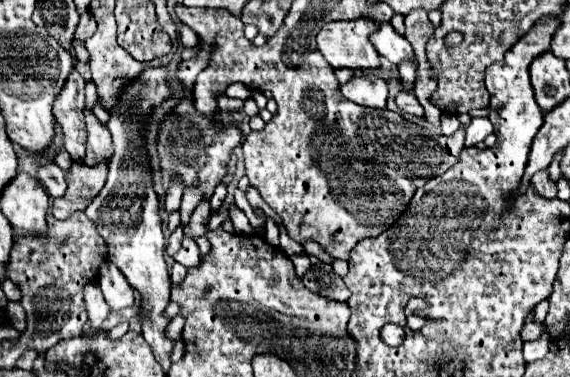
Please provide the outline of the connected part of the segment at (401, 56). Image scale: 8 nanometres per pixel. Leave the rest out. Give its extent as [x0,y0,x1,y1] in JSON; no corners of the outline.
[372,23,414,65]

